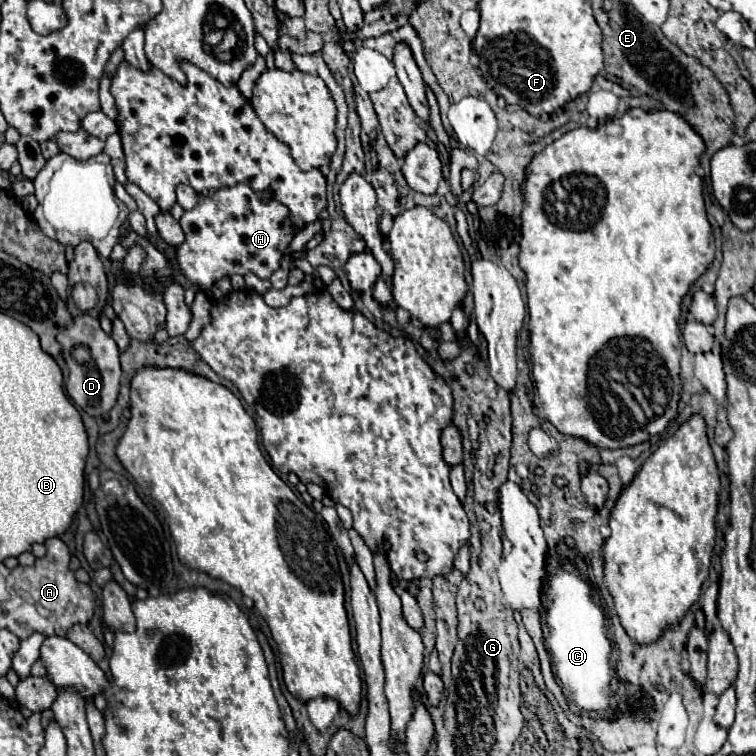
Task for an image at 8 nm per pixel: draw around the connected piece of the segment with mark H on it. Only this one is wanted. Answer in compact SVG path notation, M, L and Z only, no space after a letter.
M248 183L212 189L208 195L198 193L196 207L184 211L178 223L186 239L174 247L176 263L188 283L200 289L212 289L216 281L232 275L254 273L260 279L268 279L280 269L284 251L300 233L292 223L290 209L278 203L270 189L256 193Z

